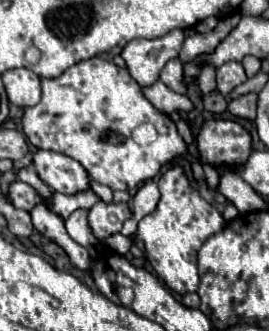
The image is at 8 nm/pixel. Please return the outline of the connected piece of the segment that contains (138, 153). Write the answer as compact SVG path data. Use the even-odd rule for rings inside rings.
M102 57L80 61L56 79L42 79L42 99L38 105L24 109L22 131L34 147L76 159L94 181L112 191L134 193L144 181L156 177L164 163L180 155L186 155L196 171L202 169L198 159L188 155L174 121L142 95L142 87L126 69ZM142 123L154 125L158 133L150 145L138 145L132 139L132 131Z

